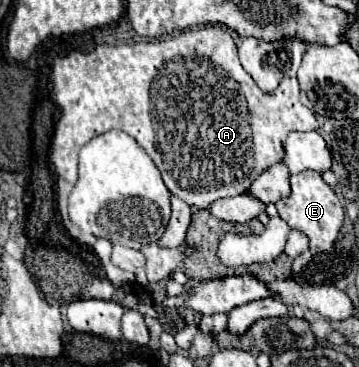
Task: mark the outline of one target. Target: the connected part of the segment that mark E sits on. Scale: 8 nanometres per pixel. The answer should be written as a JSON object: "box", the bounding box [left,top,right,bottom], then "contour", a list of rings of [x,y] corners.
{"box":[275,170,343,276],"contour":[[[305,170],[297,176],[291,176],[291,196],[281,198],[275,202],[279,216],[291,226],[297,228],[301,232],[305,232],[309,236],[309,250],[307,254],[301,254],[293,260],[293,276],[297,276],[301,272],[301,268],[311,262],[311,258],[319,252],[329,252],[333,248],[335,236],[343,224],[343,206],[339,202],[339,198],[335,196],[335,192],[331,190],[331,186],[321,178],[321,174],[313,172],[313,170]]]}

